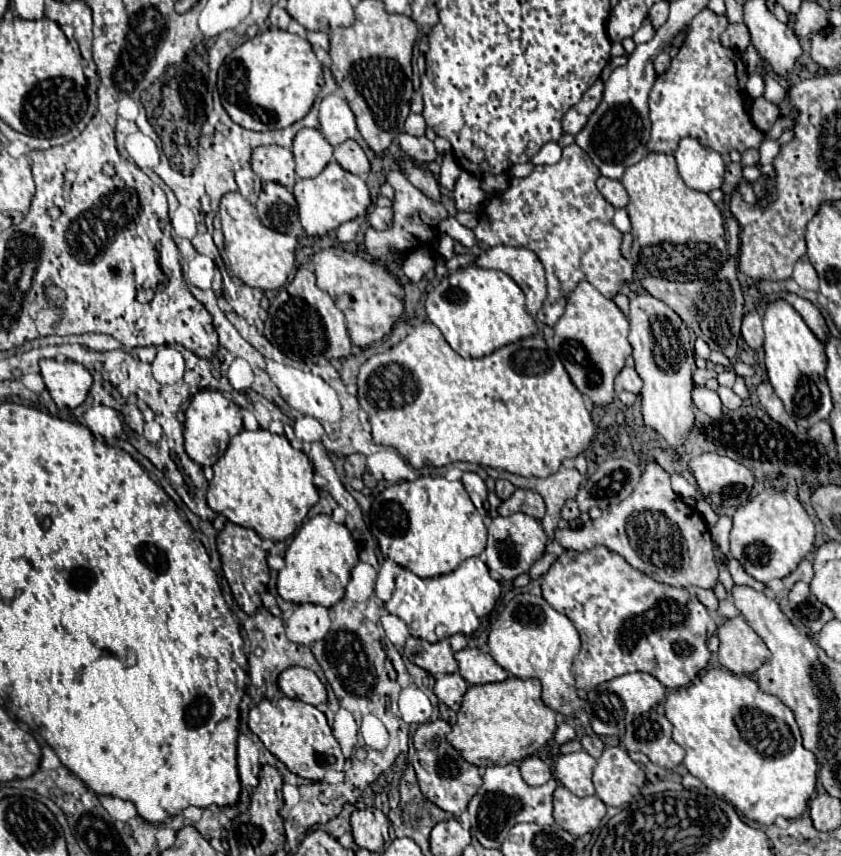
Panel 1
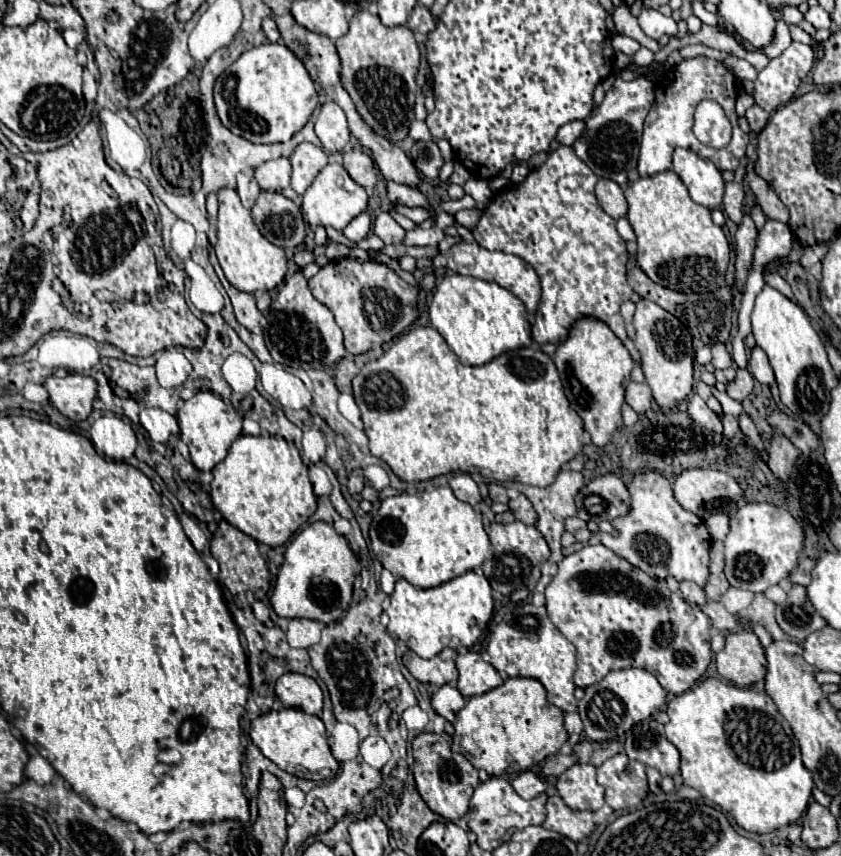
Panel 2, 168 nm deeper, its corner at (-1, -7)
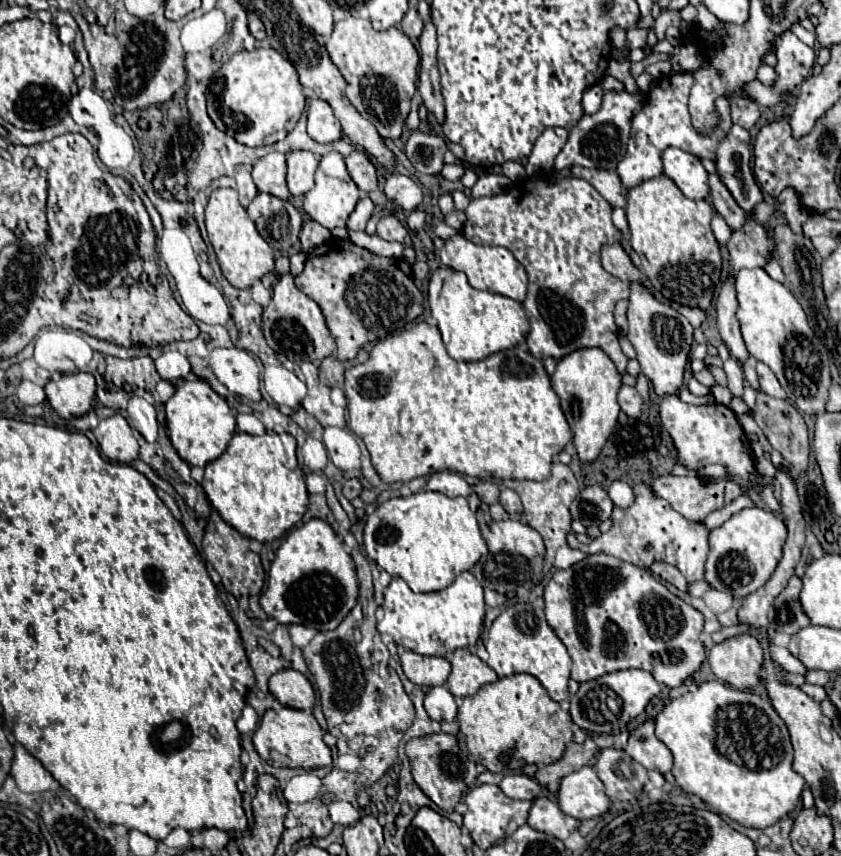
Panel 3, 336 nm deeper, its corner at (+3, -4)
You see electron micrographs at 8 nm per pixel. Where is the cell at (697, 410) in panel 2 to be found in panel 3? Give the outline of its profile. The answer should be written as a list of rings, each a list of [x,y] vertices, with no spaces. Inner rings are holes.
[[[668,395],[660,403],[660,417],[664,427],[670,431],[674,445],[678,447],[678,459],[690,469],[700,469],[708,463],[722,463],[728,469],[728,479],[736,483],[748,483],[748,475],[754,471],[750,445],[744,441],[744,431],[736,415],[720,403],[712,405],[690,405],[678,395]]]

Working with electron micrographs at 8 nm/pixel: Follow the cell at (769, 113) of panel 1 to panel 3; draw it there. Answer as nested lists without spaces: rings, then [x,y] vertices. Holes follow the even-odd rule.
[[[732,97],[732,121],[744,129],[752,129],[760,119],[760,105],[748,97]]]

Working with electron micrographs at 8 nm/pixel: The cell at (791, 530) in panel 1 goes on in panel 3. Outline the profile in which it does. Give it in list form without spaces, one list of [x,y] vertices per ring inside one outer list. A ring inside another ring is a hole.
[[[746,507],[732,515],[724,525],[710,531],[710,553],[706,561],[706,581],[734,597],[748,597],[758,591],[774,573],[782,547],[786,543],[786,525],[782,517],[760,507]]]

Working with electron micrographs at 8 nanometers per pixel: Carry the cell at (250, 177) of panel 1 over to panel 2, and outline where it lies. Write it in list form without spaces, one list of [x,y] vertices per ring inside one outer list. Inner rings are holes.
[[[240,172],[240,174],[238,174],[238,188],[236,188],[236,192],[238,192],[242,204],[244,204],[246,208],[252,208],[254,202],[256,202],[256,198],[258,198],[258,194],[260,194],[260,188],[258,188],[258,184],[254,182],[252,176]]]

